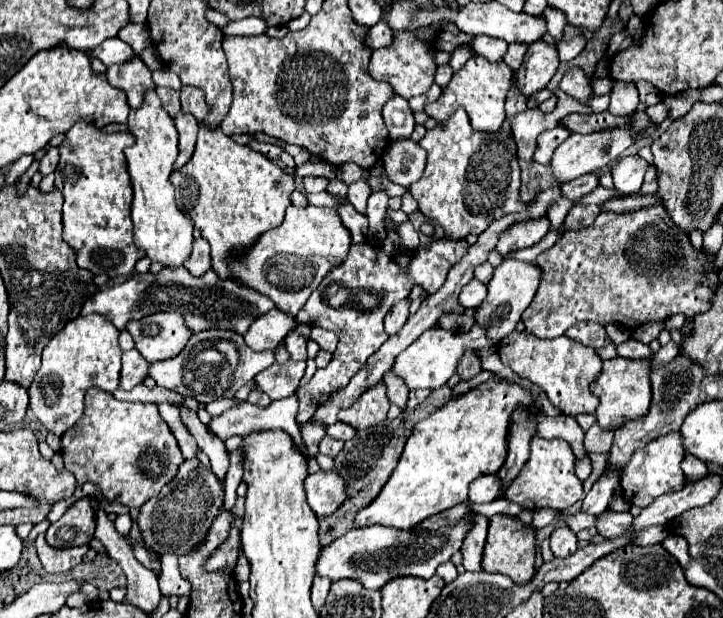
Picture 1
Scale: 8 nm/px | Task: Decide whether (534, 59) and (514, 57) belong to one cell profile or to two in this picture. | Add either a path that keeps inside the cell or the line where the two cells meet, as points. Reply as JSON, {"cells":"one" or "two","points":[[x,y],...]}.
{"cells":"two","points":[[516,79],[516,73],[518,73],[521,64],[523,64],[524,62],[524,57],[525,54],[527,54],[529,45]]}

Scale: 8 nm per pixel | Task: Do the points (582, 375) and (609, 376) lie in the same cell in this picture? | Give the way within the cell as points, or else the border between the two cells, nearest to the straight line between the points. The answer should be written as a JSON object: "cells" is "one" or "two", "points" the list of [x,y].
{"cells":"two","points":[[594,413],[599,405],[599,398],[591,392],[590,385],[602,370],[602,361]]}

